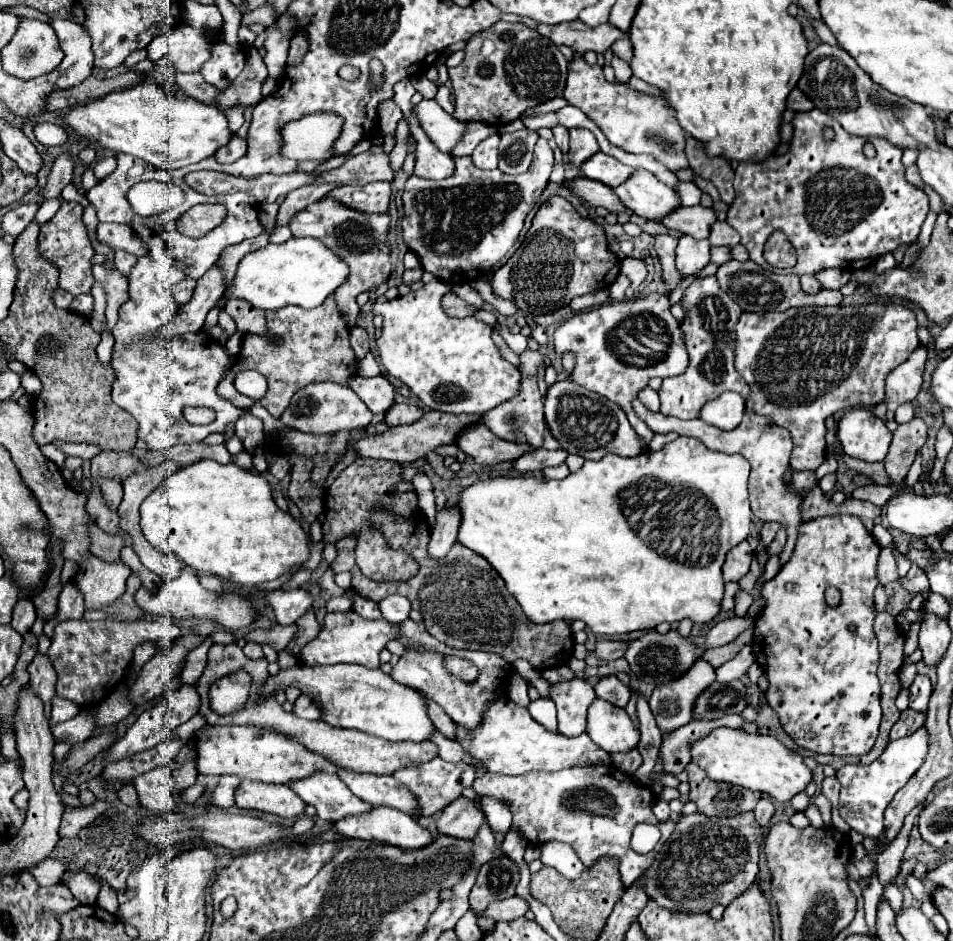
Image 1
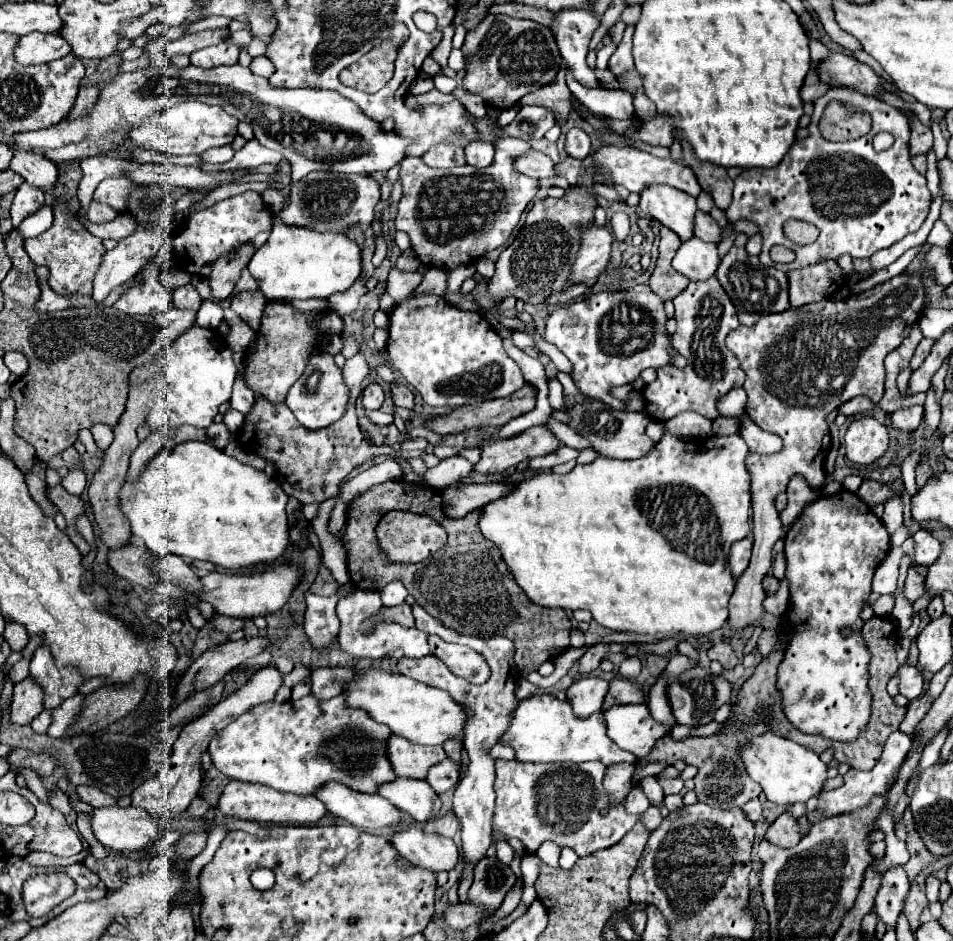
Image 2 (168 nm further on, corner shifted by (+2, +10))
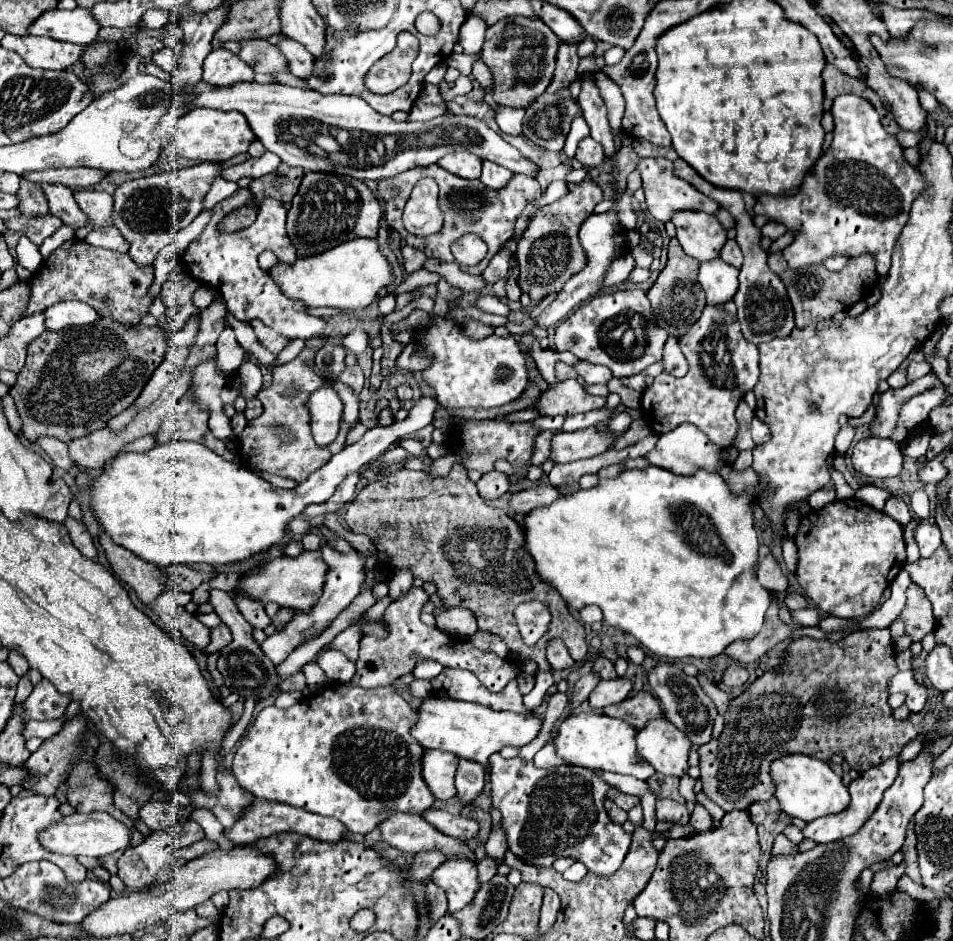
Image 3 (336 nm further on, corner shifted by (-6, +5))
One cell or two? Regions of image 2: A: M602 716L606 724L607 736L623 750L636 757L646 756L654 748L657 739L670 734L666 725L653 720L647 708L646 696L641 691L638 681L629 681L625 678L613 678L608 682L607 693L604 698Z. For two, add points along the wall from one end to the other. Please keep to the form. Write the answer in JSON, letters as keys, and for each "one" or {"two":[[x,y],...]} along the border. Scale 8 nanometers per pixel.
{"A":{"two":[[645,703],[621,703],[615,706],[607,706],[603,710]]}}

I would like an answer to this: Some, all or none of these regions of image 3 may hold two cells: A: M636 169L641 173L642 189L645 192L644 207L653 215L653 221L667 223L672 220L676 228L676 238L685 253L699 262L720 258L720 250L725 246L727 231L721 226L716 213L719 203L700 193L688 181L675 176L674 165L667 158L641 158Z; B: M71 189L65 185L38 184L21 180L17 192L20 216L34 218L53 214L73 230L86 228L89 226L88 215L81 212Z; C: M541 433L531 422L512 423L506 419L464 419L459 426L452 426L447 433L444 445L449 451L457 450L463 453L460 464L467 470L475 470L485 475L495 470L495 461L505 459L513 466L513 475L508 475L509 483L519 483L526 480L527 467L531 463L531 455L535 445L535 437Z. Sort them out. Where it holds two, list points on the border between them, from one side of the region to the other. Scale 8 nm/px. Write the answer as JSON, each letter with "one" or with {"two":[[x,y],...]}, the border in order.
{"A":{"two":[[715,215],[698,210],[681,209],[671,218]]},"B":{"two":[[40,184],[39,186],[47,199],[50,213]]},"C":"one"}

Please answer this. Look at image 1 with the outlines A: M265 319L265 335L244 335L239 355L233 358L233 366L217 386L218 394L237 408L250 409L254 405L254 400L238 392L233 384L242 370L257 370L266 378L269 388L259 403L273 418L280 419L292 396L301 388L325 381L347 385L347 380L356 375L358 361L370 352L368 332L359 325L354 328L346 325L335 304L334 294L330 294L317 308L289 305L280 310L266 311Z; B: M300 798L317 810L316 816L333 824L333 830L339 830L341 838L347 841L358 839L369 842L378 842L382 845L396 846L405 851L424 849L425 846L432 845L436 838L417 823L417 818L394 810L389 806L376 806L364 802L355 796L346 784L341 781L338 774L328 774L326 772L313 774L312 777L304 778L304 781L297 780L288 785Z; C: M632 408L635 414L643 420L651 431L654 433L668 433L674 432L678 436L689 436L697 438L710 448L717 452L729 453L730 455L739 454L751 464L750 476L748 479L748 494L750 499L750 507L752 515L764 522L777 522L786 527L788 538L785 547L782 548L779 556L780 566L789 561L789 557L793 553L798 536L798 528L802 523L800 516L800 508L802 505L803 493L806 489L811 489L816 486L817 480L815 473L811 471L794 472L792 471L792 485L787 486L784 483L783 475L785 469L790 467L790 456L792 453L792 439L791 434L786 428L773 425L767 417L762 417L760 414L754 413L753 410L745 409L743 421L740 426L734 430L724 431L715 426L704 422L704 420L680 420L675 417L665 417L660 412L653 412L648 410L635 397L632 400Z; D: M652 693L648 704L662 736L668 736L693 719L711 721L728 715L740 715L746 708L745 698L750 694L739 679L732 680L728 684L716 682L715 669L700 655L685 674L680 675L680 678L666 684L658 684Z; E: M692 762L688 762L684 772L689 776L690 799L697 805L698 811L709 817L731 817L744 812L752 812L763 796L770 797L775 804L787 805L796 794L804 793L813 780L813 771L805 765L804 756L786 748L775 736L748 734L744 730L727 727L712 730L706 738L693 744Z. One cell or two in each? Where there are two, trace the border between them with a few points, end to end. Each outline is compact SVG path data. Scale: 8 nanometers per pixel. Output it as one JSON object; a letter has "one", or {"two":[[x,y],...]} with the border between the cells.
{"A":{"two":[[350,328],[348,330],[348,340],[350,348],[358,360]]},"B":{"two":[[373,807],[369,812],[361,816],[345,816],[332,823]]},"C":"one","D":{"two":[[715,681],[707,685],[693,700],[692,716],[694,718]]},"E":{"two":[[692,762],[695,762],[713,780],[735,783],[756,790],[763,795]]}}

